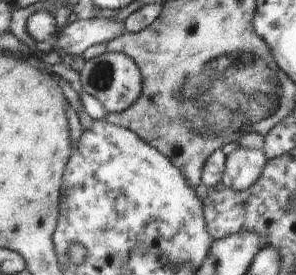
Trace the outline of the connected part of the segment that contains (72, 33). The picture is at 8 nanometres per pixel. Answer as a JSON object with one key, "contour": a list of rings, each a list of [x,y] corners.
{"contour":[[[106,17],[77,19],[56,34],[58,48],[67,54],[83,54],[93,44],[103,44],[126,32],[124,22]]]}

